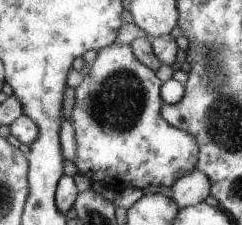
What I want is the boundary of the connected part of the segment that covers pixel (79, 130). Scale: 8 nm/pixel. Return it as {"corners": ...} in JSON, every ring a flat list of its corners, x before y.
{"corners":[[111,42,95,55,95,61,74,88,75,105,69,115,75,139,73,164,90,183,101,183,114,193,128,187,171,187,177,177,194,170,199,145,195,137,161,119,159,96,162,82,154,71,133,55,131,46]]}

